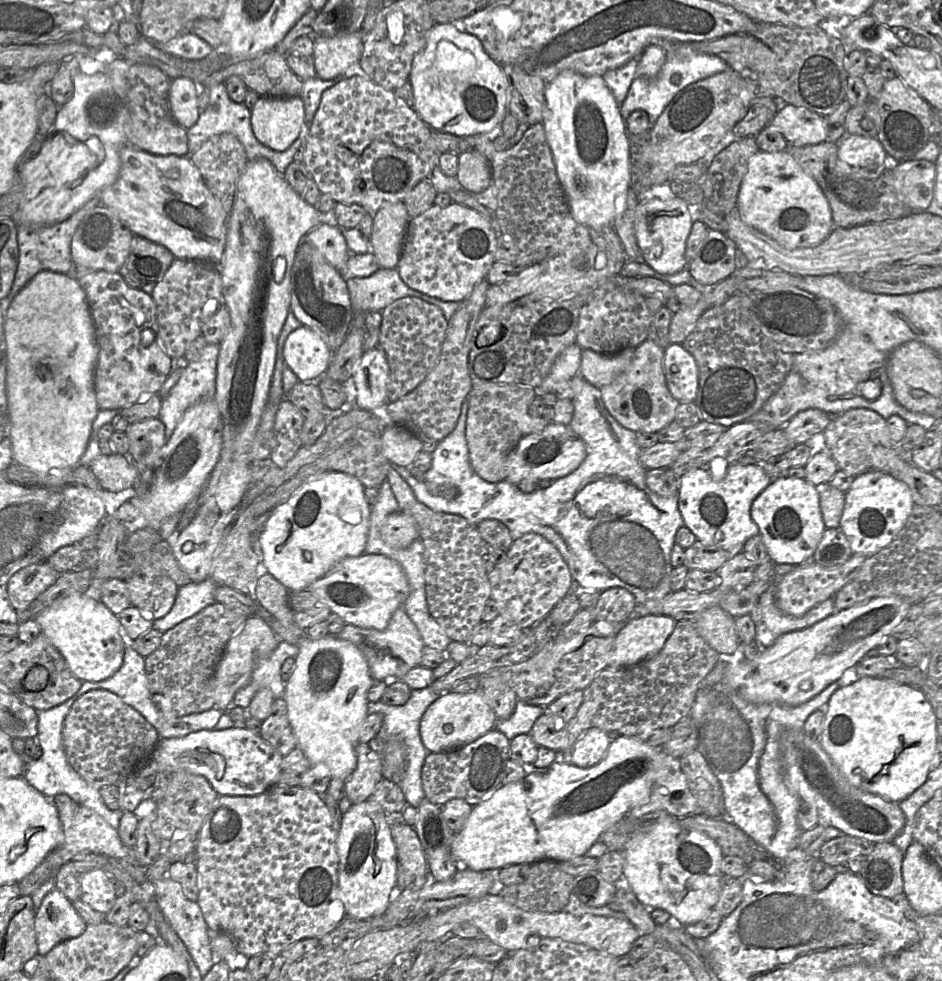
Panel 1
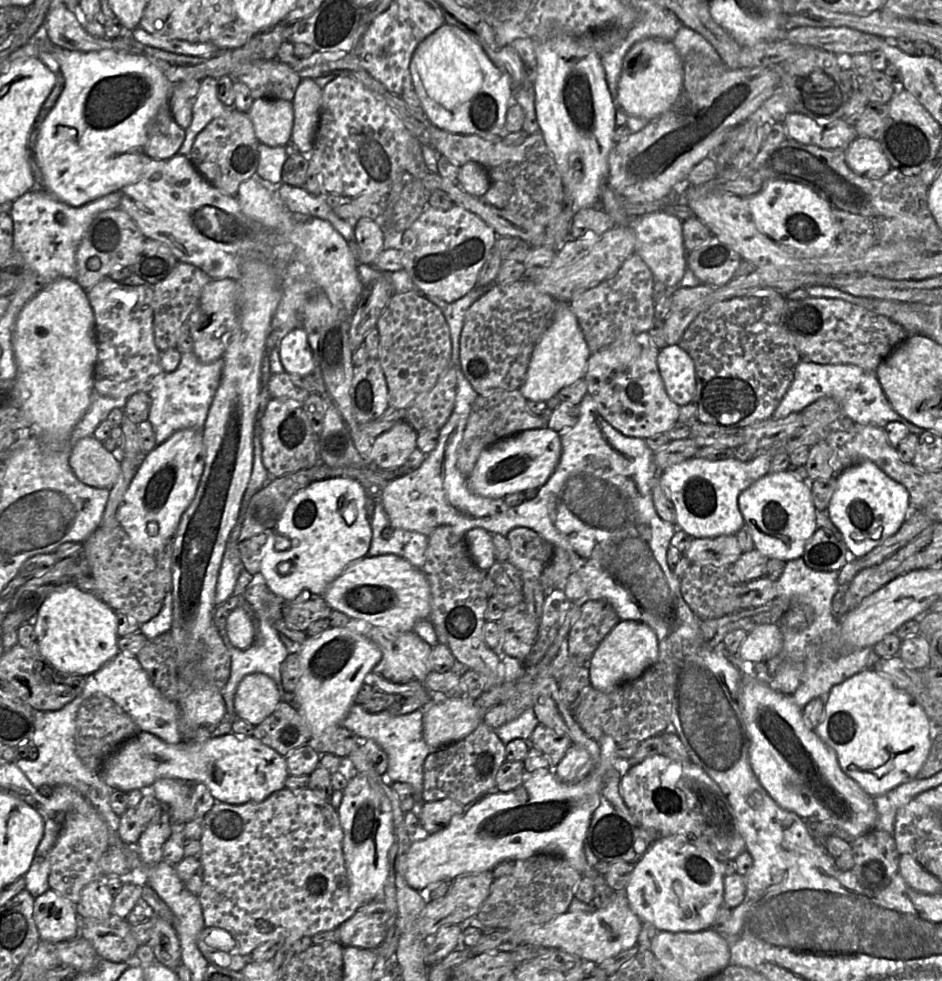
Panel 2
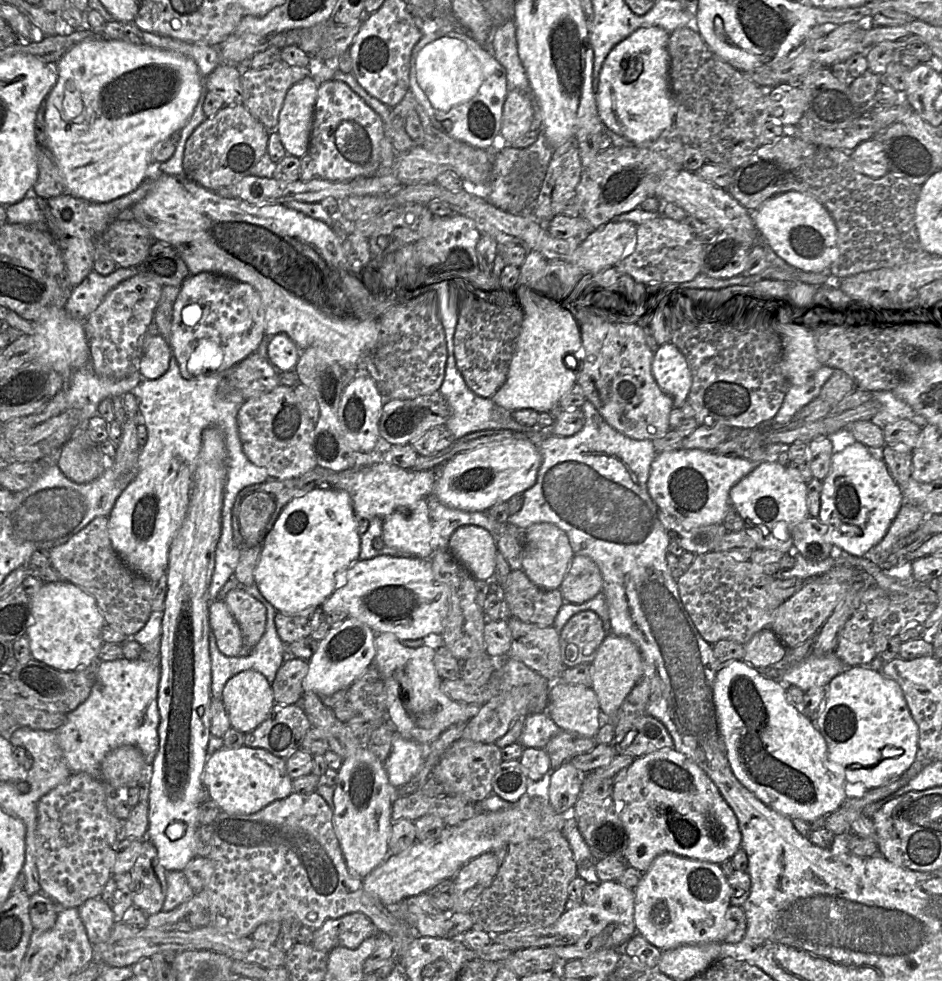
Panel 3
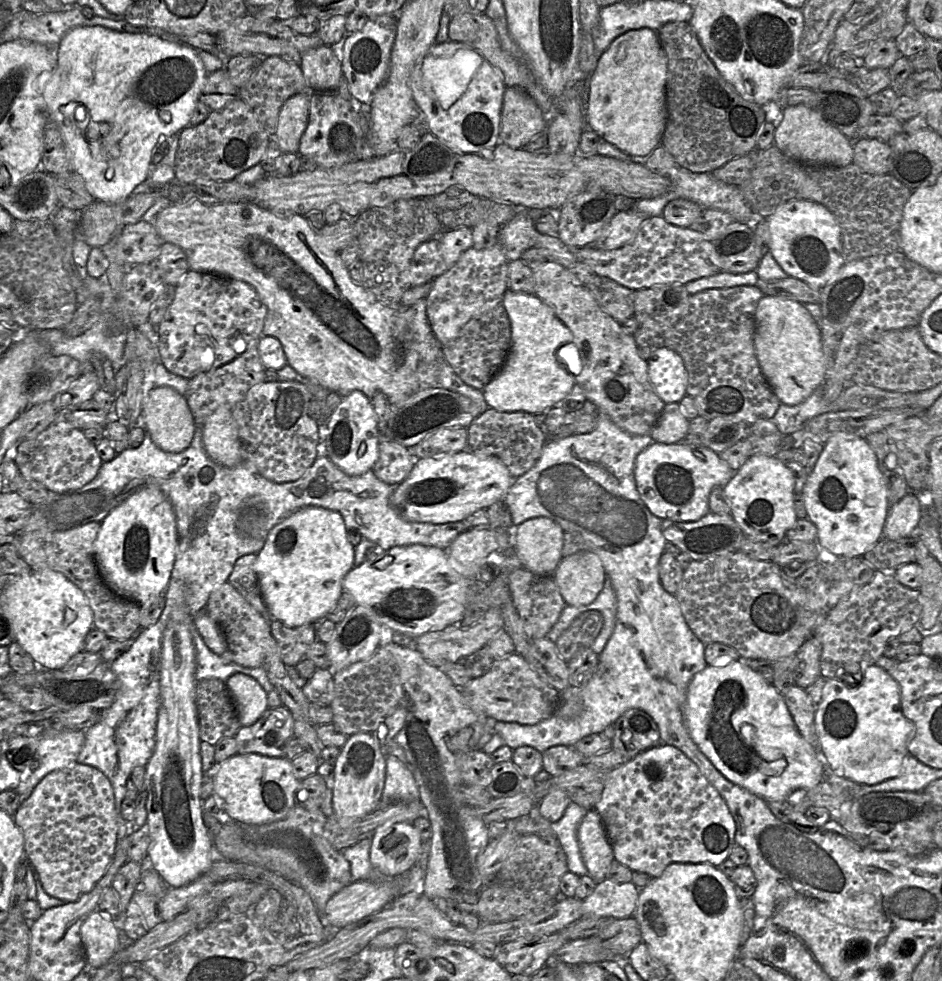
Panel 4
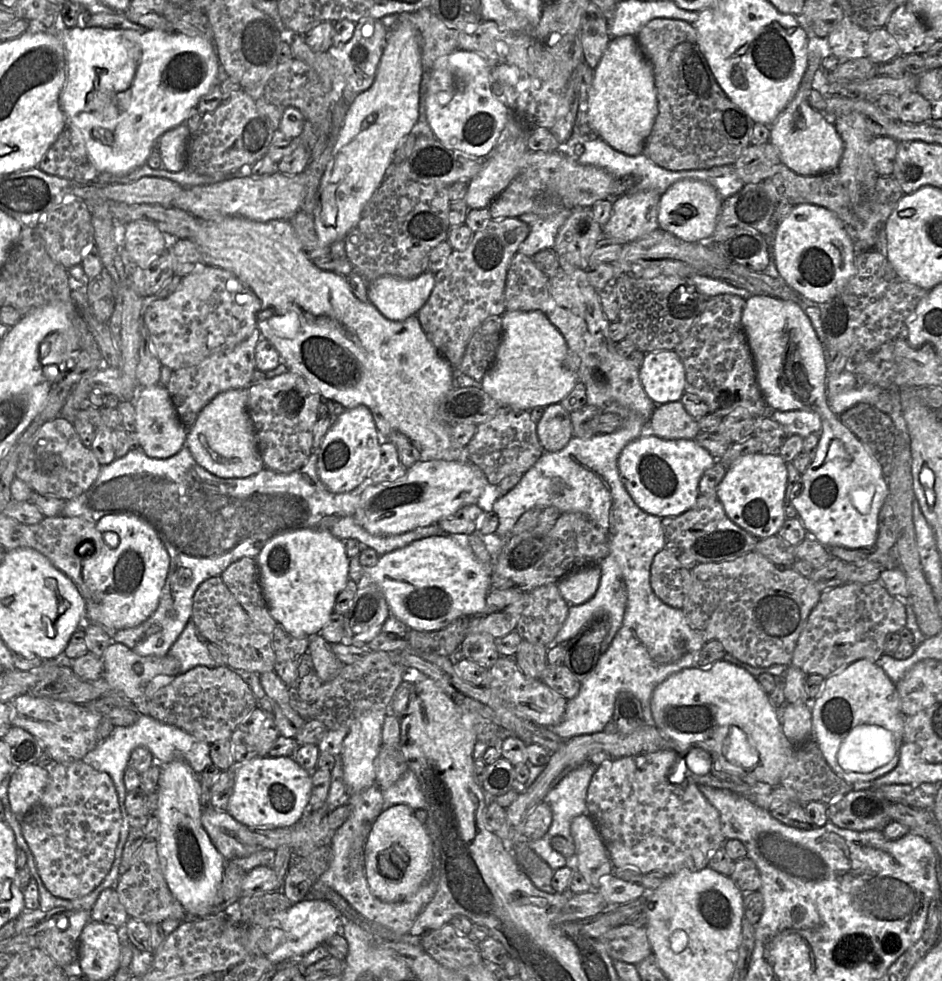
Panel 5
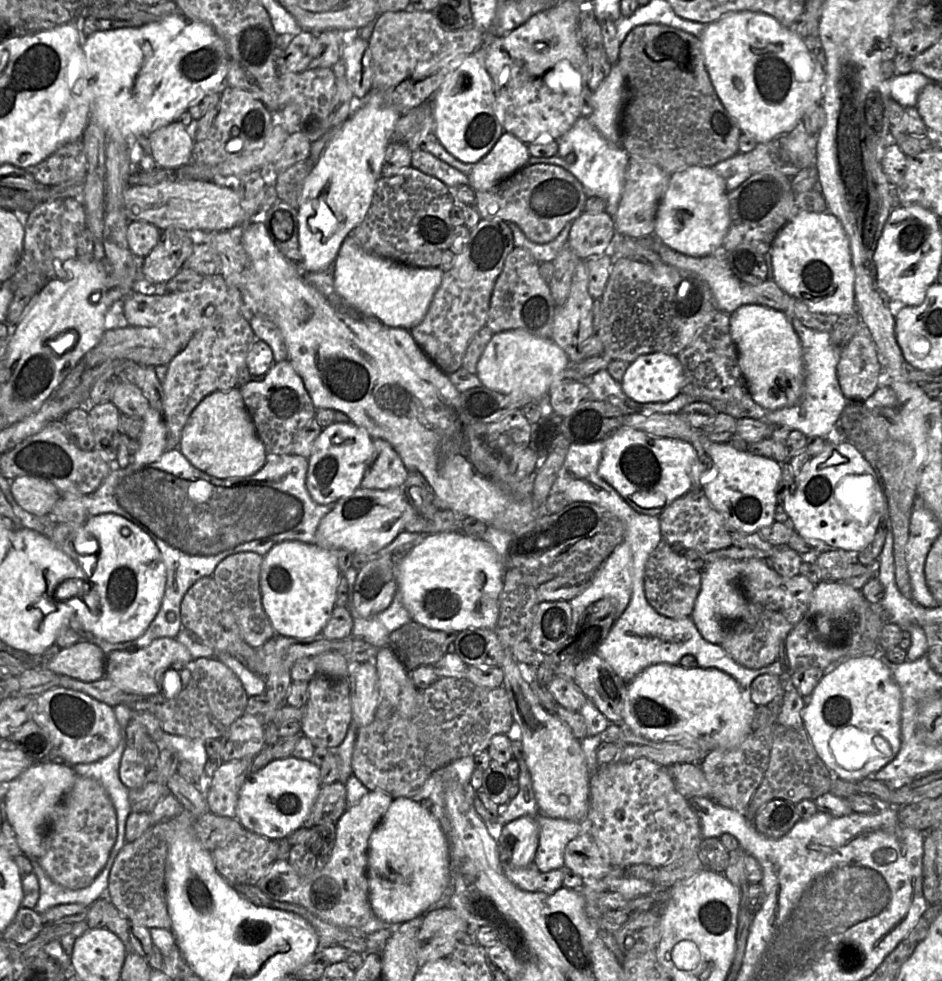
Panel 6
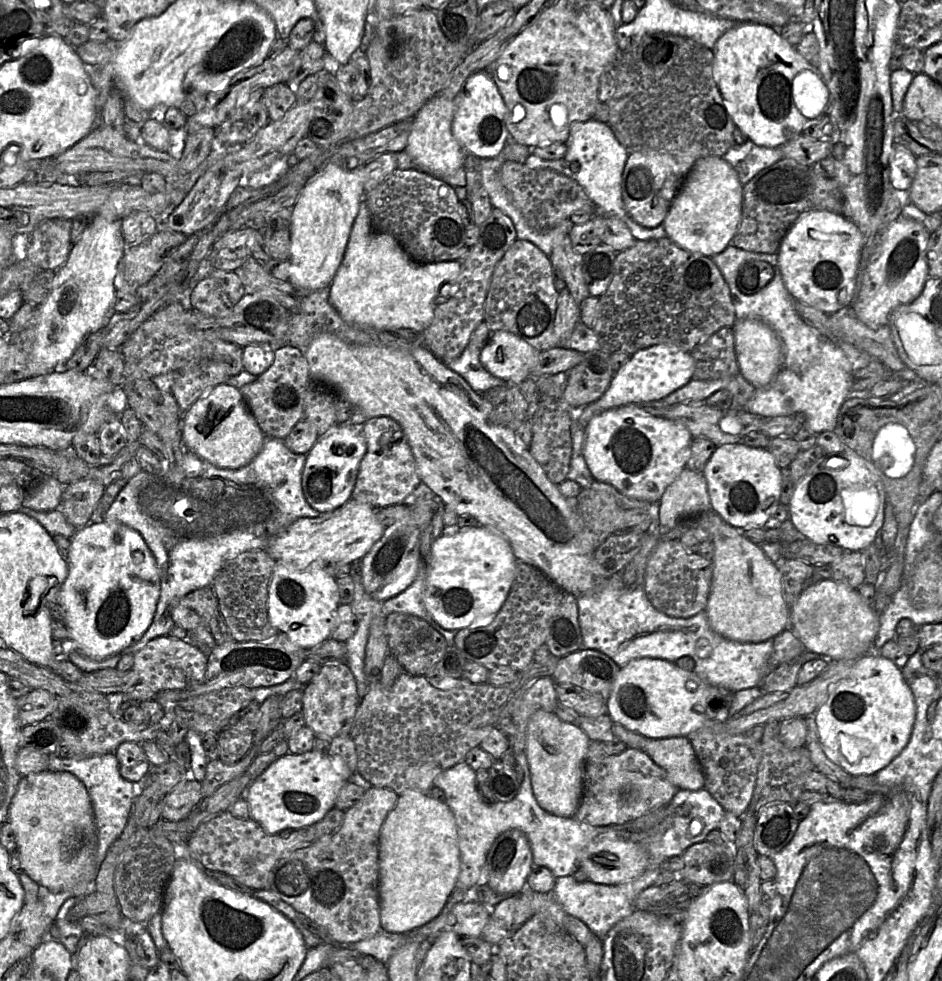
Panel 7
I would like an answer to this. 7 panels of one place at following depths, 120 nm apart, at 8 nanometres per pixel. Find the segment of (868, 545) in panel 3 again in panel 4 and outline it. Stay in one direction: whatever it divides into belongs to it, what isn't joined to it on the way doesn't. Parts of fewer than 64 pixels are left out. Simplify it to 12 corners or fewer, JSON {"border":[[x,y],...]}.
{"border":[[829,438],[802,496],[818,546],[861,557],[891,502],[864,438]]}

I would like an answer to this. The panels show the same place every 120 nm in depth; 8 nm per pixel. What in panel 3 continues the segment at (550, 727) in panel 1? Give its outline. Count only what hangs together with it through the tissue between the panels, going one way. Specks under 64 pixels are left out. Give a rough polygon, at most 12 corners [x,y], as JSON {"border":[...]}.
{"border":[[561,730],[545,751],[556,769],[591,752],[595,738]]}

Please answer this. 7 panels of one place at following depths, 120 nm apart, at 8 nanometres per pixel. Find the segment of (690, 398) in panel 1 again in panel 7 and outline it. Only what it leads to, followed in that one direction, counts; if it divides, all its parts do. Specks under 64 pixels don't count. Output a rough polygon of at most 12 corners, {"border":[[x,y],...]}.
{"border":[[666,344],[638,350],[605,394],[600,412],[660,401],[692,380],[691,353]]}

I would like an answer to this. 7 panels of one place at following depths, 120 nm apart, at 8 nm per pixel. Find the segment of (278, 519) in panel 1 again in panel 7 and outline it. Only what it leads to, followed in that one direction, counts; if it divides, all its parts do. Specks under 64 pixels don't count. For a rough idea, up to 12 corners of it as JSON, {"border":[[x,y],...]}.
{"border":[[276,561],[270,623],[294,644],[331,638],[340,605],[323,561]]}

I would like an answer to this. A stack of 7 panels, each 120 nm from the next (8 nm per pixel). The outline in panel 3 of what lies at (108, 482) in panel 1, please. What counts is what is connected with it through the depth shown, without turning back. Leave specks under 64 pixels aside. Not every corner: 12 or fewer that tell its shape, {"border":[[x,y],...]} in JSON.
{"border":[[69,439],[58,466],[74,483],[106,467],[98,445]]}

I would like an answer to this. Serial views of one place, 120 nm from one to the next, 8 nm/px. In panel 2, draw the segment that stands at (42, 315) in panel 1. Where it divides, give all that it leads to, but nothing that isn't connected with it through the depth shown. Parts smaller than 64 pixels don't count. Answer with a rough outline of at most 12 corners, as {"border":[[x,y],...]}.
{"border":[[59,278],[19,313],[21,410],[65,441],[94,391],[87,291]]}

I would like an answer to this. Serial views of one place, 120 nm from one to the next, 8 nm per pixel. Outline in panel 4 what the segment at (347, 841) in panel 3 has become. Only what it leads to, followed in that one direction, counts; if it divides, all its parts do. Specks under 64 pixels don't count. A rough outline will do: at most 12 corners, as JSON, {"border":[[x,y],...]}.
{"border":[[349,736],[335,762],[333,816],[348,828],[380,806],[385,751]]}

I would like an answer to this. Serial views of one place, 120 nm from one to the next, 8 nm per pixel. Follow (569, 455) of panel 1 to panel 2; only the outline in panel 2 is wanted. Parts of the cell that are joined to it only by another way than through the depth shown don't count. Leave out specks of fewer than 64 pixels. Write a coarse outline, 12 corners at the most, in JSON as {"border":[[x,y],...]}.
{"border":[[529,429],[484,449],[477,495],[539,489],[561,456],[558,432]]}

